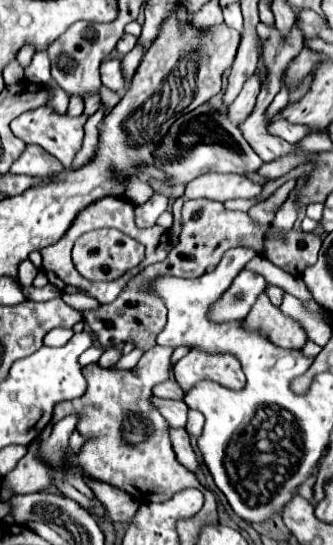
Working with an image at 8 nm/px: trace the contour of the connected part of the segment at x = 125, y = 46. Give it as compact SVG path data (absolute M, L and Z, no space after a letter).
M123 34L121 40L117 42L115 50L117 50L121 56L125 56L127 52L131 52L131 50L135 48L135 44L137 44L137 38L135 38L135 36L131 36L131 34Z

